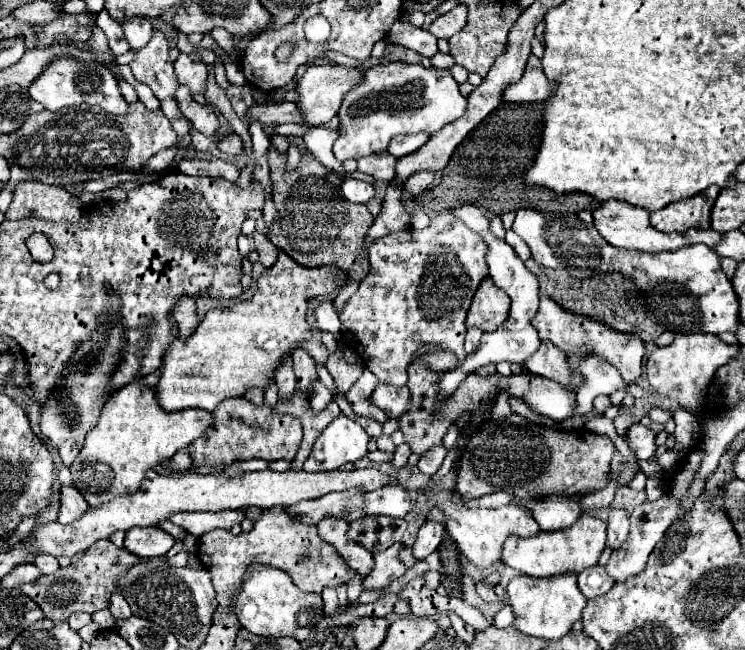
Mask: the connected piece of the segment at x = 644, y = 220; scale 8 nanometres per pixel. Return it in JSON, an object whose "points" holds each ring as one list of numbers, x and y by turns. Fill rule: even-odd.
{"points":[[603,202,593,212,593,218,595,218,597,232,611,246,625,248,625,250,639,250,639,252,665,252,665,250,673,252,673,250,679,250,683,246,691,246,691,244,697,244,697,242,703,242,709,248,713,248,713,244,717,244,717,240,721,240,721,236,723,236,723,234,719,234,719,232,715,232,711,228,707,228,707,230,691,228,685,236,681,236,681,234,663,234,663,232,655,230,649,224,649,212,645,208,637,208,637,206,631,206,627,202]]}

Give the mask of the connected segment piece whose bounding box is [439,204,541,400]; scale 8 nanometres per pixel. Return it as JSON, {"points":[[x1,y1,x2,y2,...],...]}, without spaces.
{"points":[[465,204,465,206,461,206,461,208,455,208,453,214,455,214,461,222,465,222,471,230,475,230,477,234,481,234,481,236,485,238,487,248,489,248,489,252,487,252,489,276,491,276,491,280,493,280,493,284,495,284,497,288,501,288,501,290,505,290,505,292,509,294,509,298,511,298,511,312,509,312,509,318,507,318,495,332,487,332,487,334,481,336,479,348,477,348,473,354,469,354,469,356,465,358,465,362,463,362,459,368,455,368,455,370,451,370,451,372,447,372,447,374,443,376,439,400,445,398,445,396,449,396,449,394,453,394,453,392,457,390,459,382,461,382,467,374,475,372,479,366,499,364,499,362,523,364,533,352,537,352,537,348,539,348,539,344,541,344,541,338,537,336,535,326,531,324,531,320,533,320,533,316,537,314,537,308,539,308,539,284,537,284,537,278,525,268,525,264,517,258,515,250,513,250,507,242,503,242,503,240,499,240,499,238,495,238,495,236,491,234,491,230,489,230,489,220,481,214,481,210,479,210,477,206]]}

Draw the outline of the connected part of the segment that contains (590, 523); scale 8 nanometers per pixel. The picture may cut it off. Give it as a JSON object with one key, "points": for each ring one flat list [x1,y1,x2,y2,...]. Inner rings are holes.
{"points":[[583,514,571,528,555,532,539,532,531,538,511,536,503,548,503,564,515,568,517,572,533,578,553,578,561,574,581,574,583,570,597,564,601,552,605,550,607,524,591,514]]}

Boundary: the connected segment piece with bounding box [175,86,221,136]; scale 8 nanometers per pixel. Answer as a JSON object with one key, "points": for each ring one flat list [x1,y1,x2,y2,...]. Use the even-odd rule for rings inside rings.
{"points":[[179,86,177,94,175,94,175,100,179,102,179,108,183,112,185,118,189,118,193,122,193,126,203,134,203,136,213,136,217,134,219,126,221,126,221,120,217,116,215,110,211,110,209,106,201,106,193,100,191,96,191,90,185,88,185,86]]}

